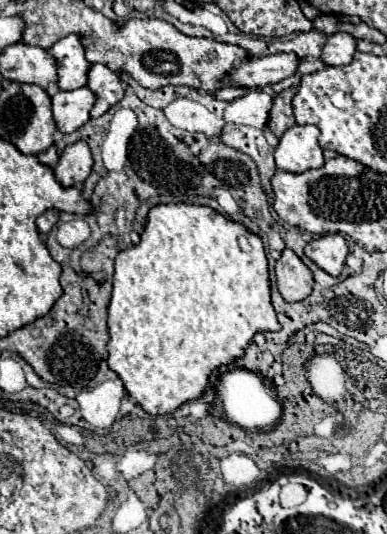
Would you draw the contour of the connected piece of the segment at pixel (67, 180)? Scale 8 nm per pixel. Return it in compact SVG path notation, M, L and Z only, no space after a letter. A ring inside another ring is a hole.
M72 143L60 153L58 163L54 167L54 175L64 187L74 187L86 181L92 171L92 163L94 161L88 143Z

